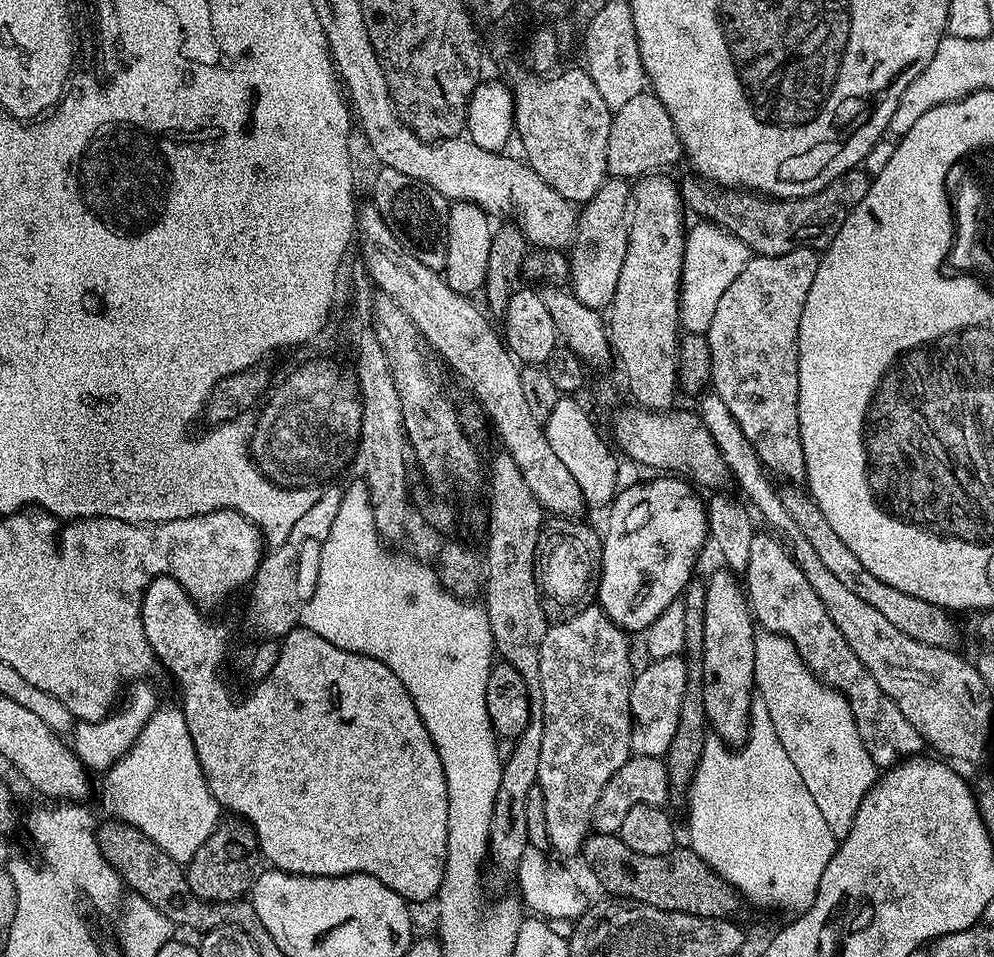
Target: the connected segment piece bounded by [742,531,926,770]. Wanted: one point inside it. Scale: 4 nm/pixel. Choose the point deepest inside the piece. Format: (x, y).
(782, 602)

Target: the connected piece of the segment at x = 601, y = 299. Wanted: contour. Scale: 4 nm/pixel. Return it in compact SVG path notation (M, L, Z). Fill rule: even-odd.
M609 178L594 194L594 198L585 203L576 217L576 234L570 245L568 274L570 291L576 300L586 307L604 310L614 298L614 290L618 290L618 274L622 274L622 262L626 262L626 246L628 245L628 221L630 219L630 184L624 178Z

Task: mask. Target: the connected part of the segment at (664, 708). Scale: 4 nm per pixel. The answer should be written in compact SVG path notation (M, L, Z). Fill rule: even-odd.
M683 655L652 660L635 673L630 690L632 711L632 751L638 756L667 757L670 742L678 734L678 714L686 694L687 666Z

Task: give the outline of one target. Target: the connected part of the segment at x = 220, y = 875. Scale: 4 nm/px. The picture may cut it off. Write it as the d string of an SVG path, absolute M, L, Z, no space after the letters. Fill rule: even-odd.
M239 818L228 819L217 824L214 834L210 834L210 838L206 838L202 846L198 846L198 854L194 854L194 858L186 865L188 891L199 900L210 902L239 900L249 891L254 879L252 867L255 866L258 856L256 836L245 821Z

